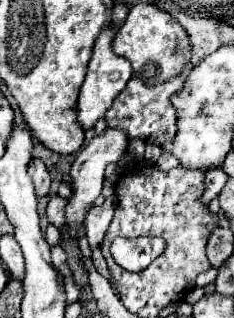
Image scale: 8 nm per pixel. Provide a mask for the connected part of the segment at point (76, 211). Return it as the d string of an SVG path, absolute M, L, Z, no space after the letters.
M107 127L101 135L95 135L87 147L81 149L79 157L75 159L75 163L73 163L73 167L71 167L71 177L73 177L73 181L75 181L75 191L73 191L69 203L67 203L67 223L69 223L69 231L61 231L61 237L63 237L63 243L61 243L61 245L63 245L65 253L67 253L67 257L69 257L69 267L71 267L73 275L75 275L75 281L77 281L77 285L79 285L81 289L85 289L85 285L87 285L87 271L83 269L83 265L81 265L81 261L79 261L81 251L79 251L79 245L77 245L77 233L79 233L79 227L83 227L81 223L83 223L85 215L89 213L89 203L95 201L95 199L101 195L103 171L105 171L105 167L107 167L109 163L117 163L117 161L123 157L123 153L127 153L127 149L129 149L129 139L127 139L127 135L123 135L123 131L115 131L115 129Z

